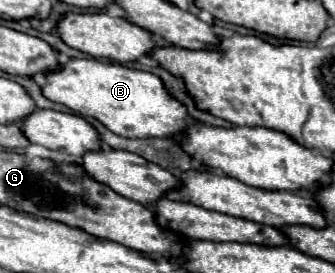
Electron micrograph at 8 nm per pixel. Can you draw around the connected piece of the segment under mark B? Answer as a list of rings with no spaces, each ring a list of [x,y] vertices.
[[[70,59],[66,63],[62,63],[60,69],[46,73],[44,79],[46,79],[46,83],[40,85],[40,89],[46,99],[50,99],[54,103],[62,103],[70,111],[74,111],[82,117],[98,119],[104,127],[108,127],[110,131],[114,131],[116,135],[122,135],[122,137],[174,137],[190,121],[190,117],[186,115],[186,109],[176,99],[172,99],[166,93],[162,81],[148,71],[130,69],[120,63],[104,63],[98,59]]]

